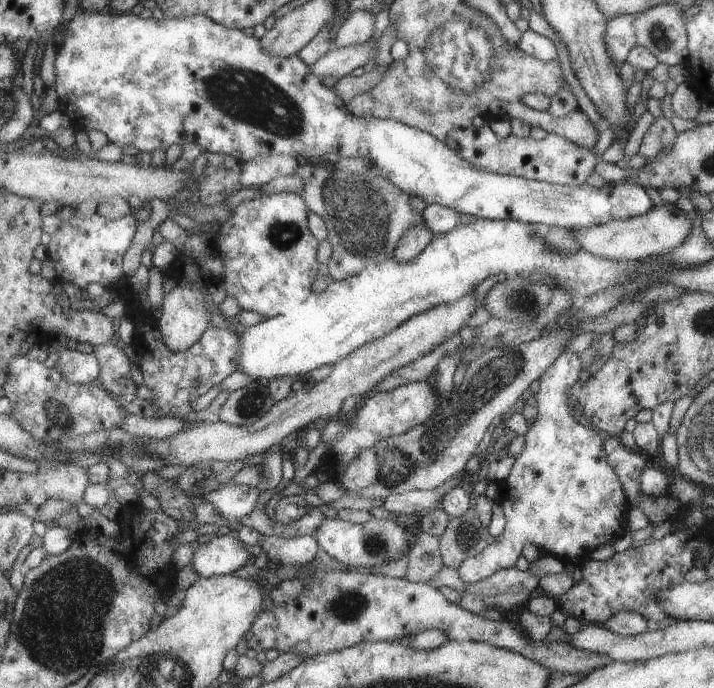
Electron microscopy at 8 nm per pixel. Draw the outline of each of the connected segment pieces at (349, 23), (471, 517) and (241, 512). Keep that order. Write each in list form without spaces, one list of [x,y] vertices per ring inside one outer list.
[[[358,9],[350,13],[339,26],[334,39],[334,47],[345,47],[348,45],[361,45],[372,36],[374,16],[368,11]]]
[[[471,505],[462,516],[450,518],[438,542],[442,565],[457,570],[463,560],[475,556],[489,544],[490,535]]]
[[[226,483],[215,491],[203,494],[215,512],[228,521],[240,521],[257,503],[260,491],[256,487]]]

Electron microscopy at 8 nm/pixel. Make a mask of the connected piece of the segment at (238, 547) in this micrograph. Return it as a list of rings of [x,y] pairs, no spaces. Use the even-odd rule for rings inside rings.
[[[213,536],[209,542],[191,544],[193,556],[188,563],[201,578],[215,575],[232,575],[244,566],[250,557],[245,545],[238,538]]]

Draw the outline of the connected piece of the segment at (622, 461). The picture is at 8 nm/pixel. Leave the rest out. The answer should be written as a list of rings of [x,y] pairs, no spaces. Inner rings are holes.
[[[606,436],[604,440],[605,457],[612,468],[615,469],[617,479],[623,484],[625,496],[627,496],[629,507],[637,506],[638,499],[635,498],[635,490],[639,488],[639,476],[647,462],[641,454],[623,448],[617,442],[617,436]]]

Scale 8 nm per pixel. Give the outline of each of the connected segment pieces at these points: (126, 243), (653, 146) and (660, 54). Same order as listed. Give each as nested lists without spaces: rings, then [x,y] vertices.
[[[73,212],[71,218],[63,221],[57,232],[50,235],[46,248],[46,257],[53,262],[57,281],[70,282],[79,289],[85,289],[89,283],[97,283],[104,288],[113,285],[123,274],[122,257],[131,246],[137,228],[137,221],[131,213],[109,220],[96,213],[87,218],[77,218]]]
[[[664,117],[654,118],[651,126],[643,134],[637,155],[643,159],[655,158],[659,152],[673,144],[676,135],[670,120]]]
[[[664,3],[634,14],[636,45],[647,48],[659,63],[685,65],[688,58],[686,20],[678,5]]]

